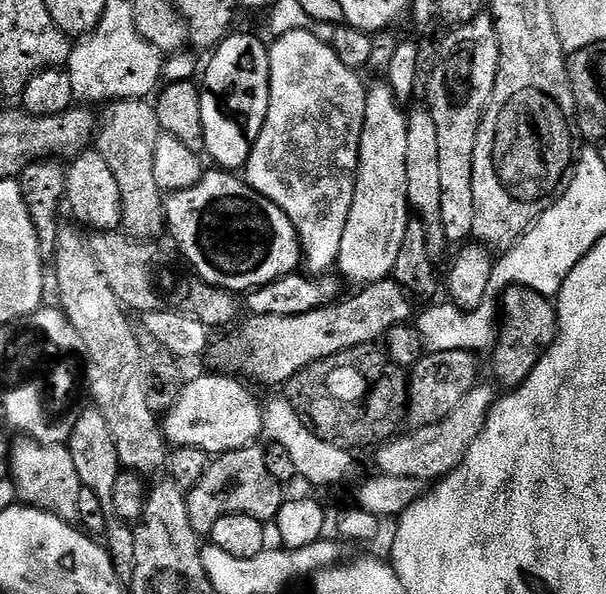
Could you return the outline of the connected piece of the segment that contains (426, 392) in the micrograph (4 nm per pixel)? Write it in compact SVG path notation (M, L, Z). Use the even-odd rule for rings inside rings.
M462 350L424 354L410 369L412 381L406 385L407 419L418 428L442 422L442 418L446 418L446 414L450 414L450 410L454 410L454 406L458 406L458 402L462 402L462 398L466 398L466 394L470 394L470 390L476 387L476 375L480 372L476 359L473 353Z

